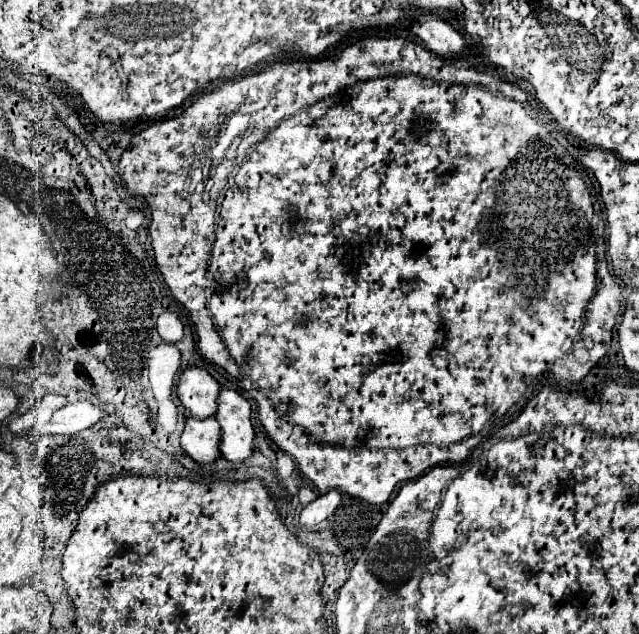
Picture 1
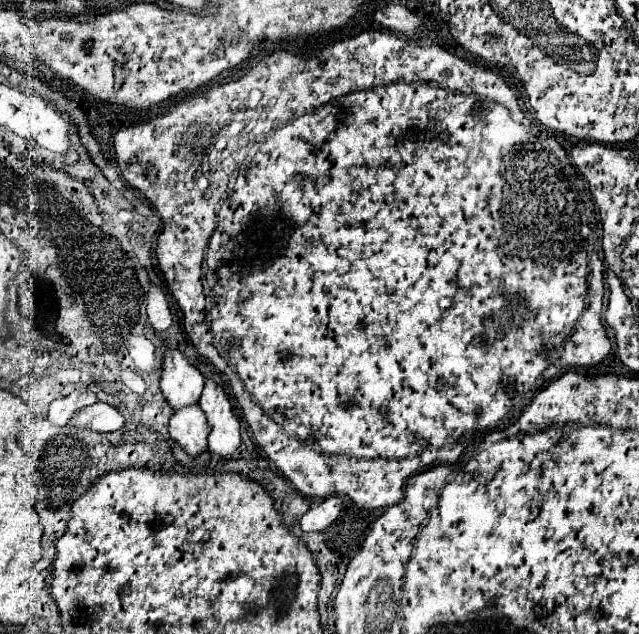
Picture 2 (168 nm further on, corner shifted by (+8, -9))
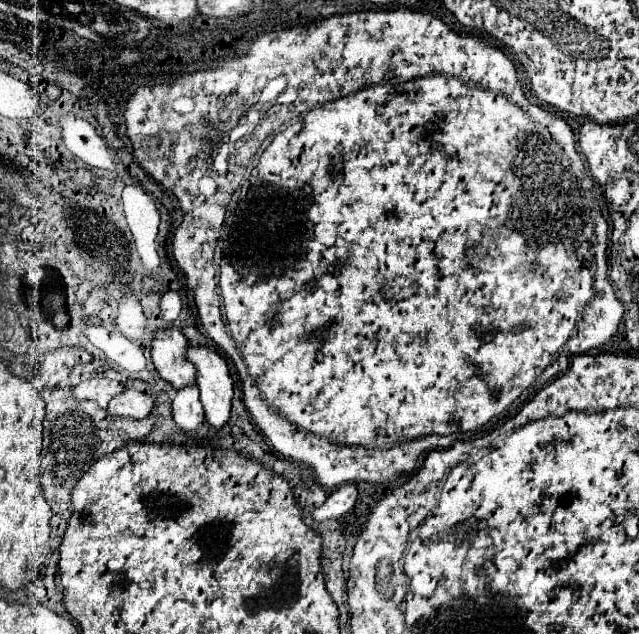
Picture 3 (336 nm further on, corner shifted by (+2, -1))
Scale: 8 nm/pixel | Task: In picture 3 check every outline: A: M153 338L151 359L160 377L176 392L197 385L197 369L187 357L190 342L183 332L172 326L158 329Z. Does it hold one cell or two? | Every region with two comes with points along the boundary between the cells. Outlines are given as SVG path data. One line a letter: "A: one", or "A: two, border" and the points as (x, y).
A: one

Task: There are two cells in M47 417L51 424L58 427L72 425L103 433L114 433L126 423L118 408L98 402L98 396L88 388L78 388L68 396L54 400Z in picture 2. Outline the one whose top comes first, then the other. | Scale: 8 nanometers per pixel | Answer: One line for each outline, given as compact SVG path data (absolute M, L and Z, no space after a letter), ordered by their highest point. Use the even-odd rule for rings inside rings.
M78 388L64 398L54 400L47 414L48 421L58 427L67 426L75 415L83 411L83 408L91 407L98 402L98 396L88 388Z
M96 402L91 407L83 408L83 411L69 420L68 425L95 432L114 433L122 429L125 423L126 418L118 408L106 402Z

